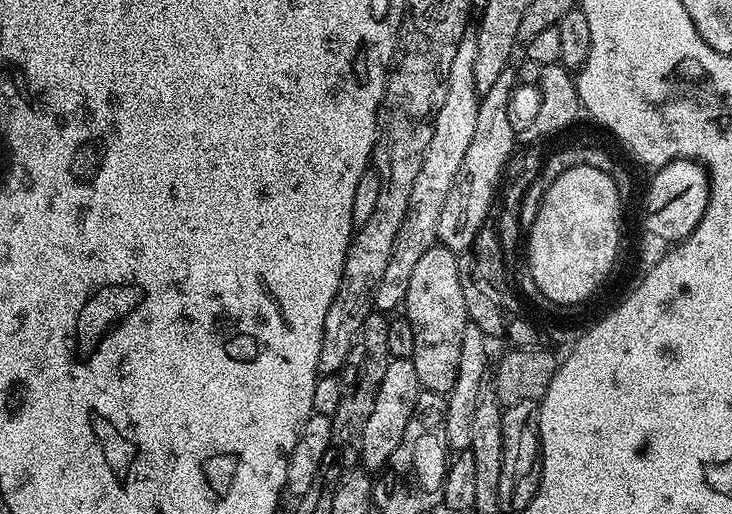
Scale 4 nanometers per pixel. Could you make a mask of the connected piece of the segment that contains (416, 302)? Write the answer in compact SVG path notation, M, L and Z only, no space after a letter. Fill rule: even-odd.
M435 246L426 250L414 267L410 284L406 289L404 301L407 303L407 317L414 330L414 354L410 359L414 362L414 370L418 370L421 389L429 392L447 394L452 391L458 374L458 354L462 351L462 334L470 323L466 310L466 298L462 298L462 282L460 281L460 261L457 253L449 248Z

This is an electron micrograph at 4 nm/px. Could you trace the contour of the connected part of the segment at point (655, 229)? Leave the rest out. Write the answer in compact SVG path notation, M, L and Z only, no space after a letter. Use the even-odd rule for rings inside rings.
M672 160L653 176L644 200L644 228L660 240L682 241L696 229L708 205L708 173L695 160Z

